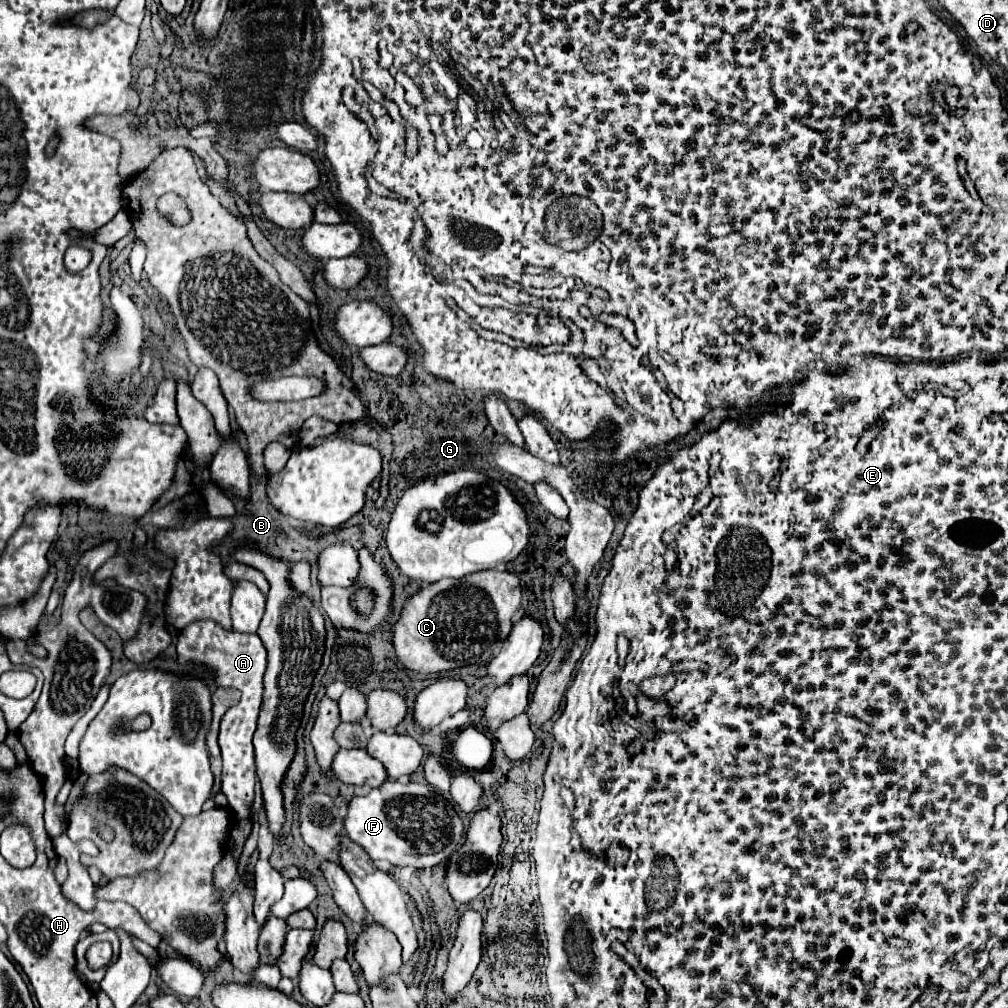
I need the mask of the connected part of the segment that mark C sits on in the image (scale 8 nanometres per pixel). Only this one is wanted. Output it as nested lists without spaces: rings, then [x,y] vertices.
[[[482,570],[460,580],[426,584],[410,596],[392,628],[396,658],[406,670],[418,674],[440,674],[486,662],[510,634],[520,600],[520,582],[516,574],[506,570]]]

